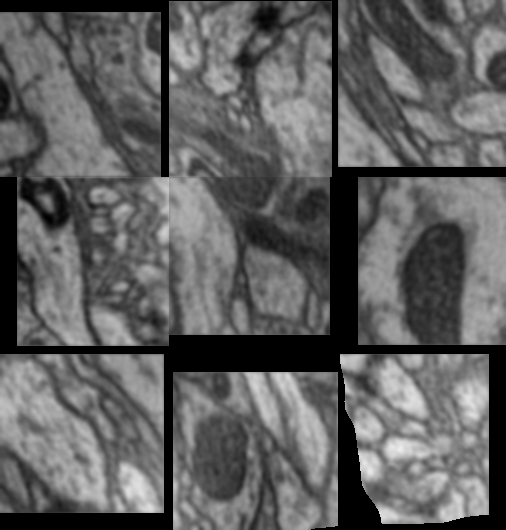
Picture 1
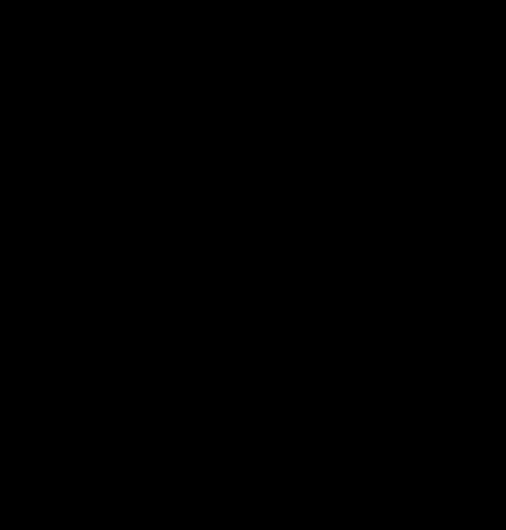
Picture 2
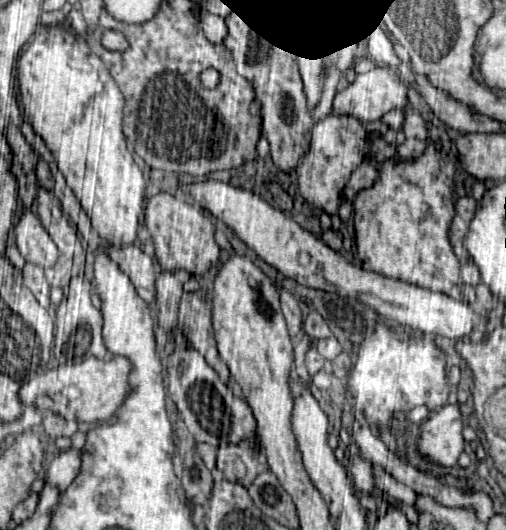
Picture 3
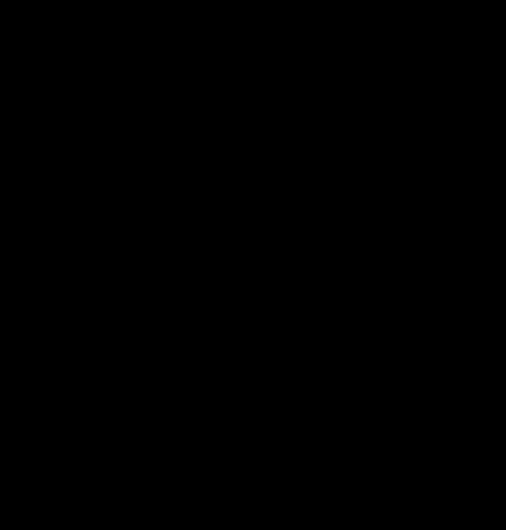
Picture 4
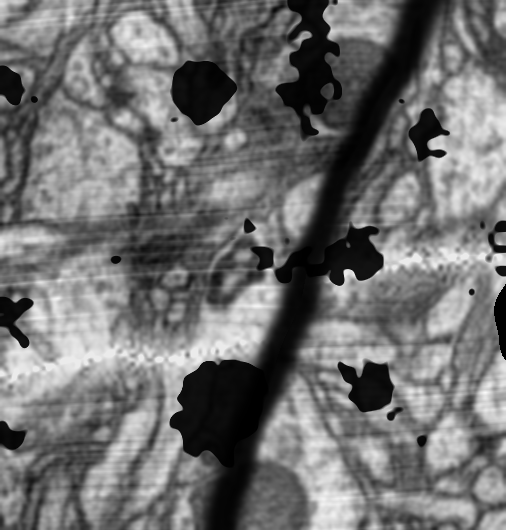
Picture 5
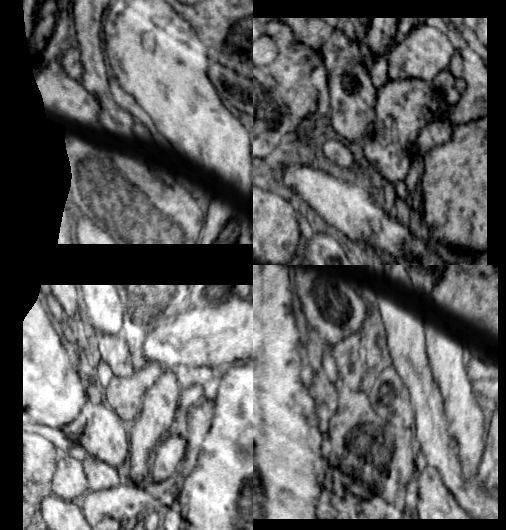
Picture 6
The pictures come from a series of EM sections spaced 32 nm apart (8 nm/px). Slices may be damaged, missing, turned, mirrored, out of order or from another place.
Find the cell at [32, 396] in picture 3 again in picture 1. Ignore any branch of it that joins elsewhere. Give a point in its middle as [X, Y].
[493, 112]

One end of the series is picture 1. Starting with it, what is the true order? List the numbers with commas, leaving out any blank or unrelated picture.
1, 5, 6, 3

